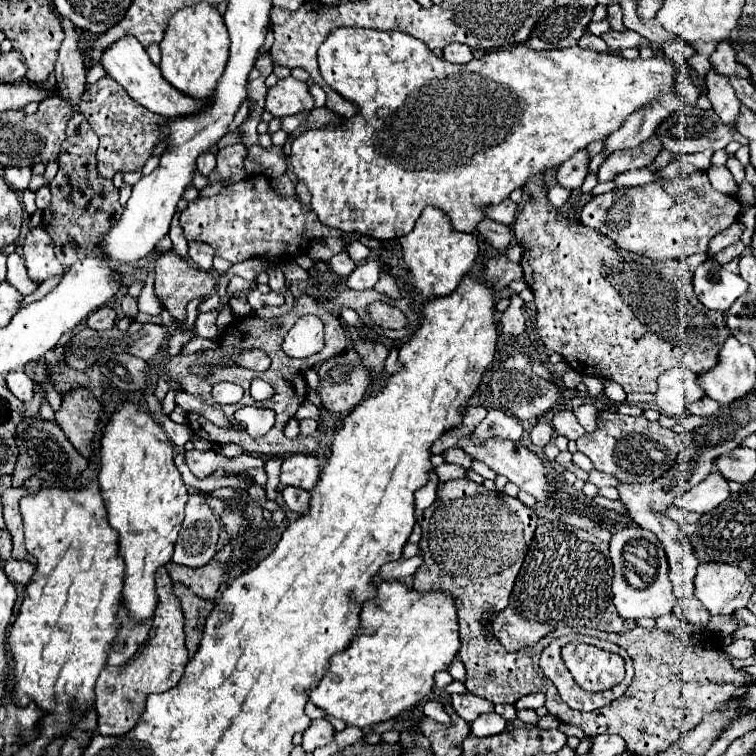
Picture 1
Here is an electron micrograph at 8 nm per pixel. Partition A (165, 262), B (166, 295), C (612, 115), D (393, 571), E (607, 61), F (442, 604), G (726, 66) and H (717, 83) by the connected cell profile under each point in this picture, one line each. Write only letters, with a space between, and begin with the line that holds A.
A B
C E
D
F
G
H

